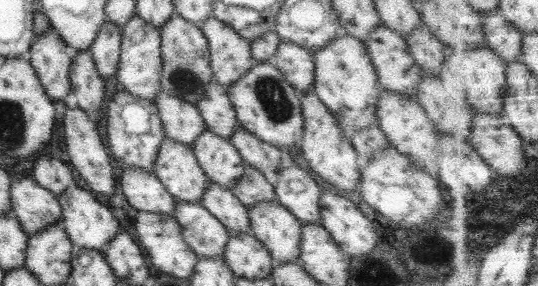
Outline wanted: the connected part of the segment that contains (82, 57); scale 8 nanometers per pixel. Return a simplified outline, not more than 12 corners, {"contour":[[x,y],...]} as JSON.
{"contour":[[89,49],[73,52],[70,92],[92,116],[105,89]]}

